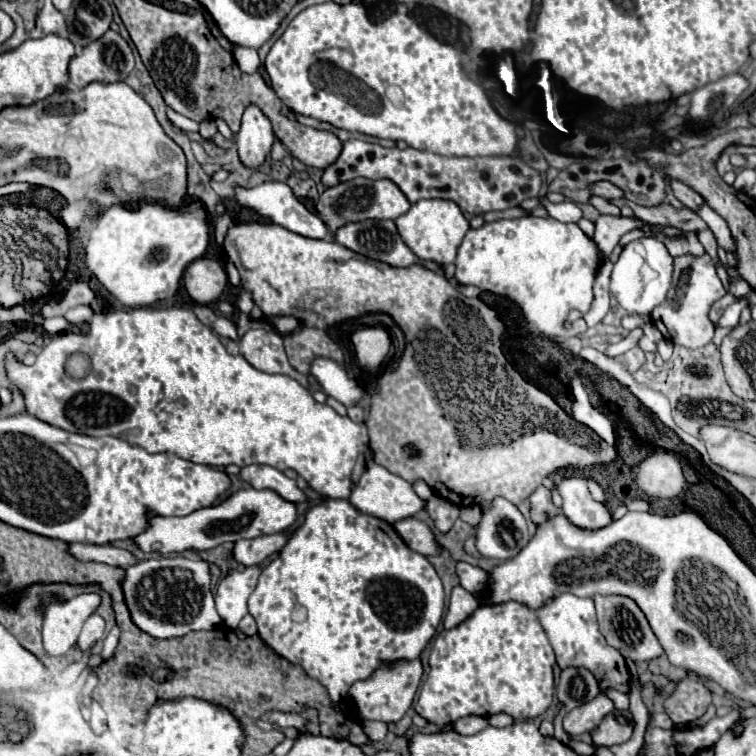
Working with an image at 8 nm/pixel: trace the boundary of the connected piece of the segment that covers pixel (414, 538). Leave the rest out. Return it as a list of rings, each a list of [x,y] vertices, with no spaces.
[[[417,518],[399,520],[395,524],[395,532],[401,536],[401,540],[405,540],[405,544],[411,550],[415,550],[423,556],[437,556],[443,552],[441,544],[435,540],[435,534],[431,532],[431,528]]]

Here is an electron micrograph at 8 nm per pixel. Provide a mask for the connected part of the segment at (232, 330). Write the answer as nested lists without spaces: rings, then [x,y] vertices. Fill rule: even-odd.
[[[217,316],[217,320],[213,322],[211,328],[213,328],[219,336],[227,336],[227,338],[231,338],[231,340],[239,340],[237,328],[235,328],[233,320],[229,320],[229,318],[225,318],[225,316]]]

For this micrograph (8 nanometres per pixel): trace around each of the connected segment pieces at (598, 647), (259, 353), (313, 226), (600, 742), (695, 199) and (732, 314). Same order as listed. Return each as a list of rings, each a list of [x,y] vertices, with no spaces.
[[[561,594],[561,596],[549,600],[543,608],[535,610],[535,614],[553,646],[553,652],[555,652],[555,658],[557,658],[557,664],[561,670],[569,668],[569,666],[585,668],[585,670],[593,672],[593,676],[597,678],[603,692],[607,692],[609,688],[615,688],[619,692],[629,694],[629,682],[631,682],[629,668],[627,668],[621,652],[611,648],[605,642],[605,638],[601,636],[599,626],[597,626],[593,598]]]
[[[249,330],[239,340],[239,350],[245,360],[261,372],[287,374],[297,378],[297,372],[287,362],[283,338],[275,330]]]
[[[263,182],[261,186],[257,188],[237,188],[237,202],[245,208],[251,208],[255,210],[257,214],[261,214],[263,218],[269,218],[271,222],[295,232],[295,234],[301,234],[301,236],[307,236],[307,238],[327,238],[329,236],[329,230],[327,226],[323,224],[323,220],[309,212],[291,192],[291,188],[287,184],[281,184],[281,182]]]
[[[613,710],[613,712],[609,712],[609,716],[605,716],[605,720],[601,720],[601,724],[597,728],[593,728],[591,740],[593,740],[593,746],[609,748],[609,746],[627,742],[631,738],[631,734],[633,734],[631,714]]]
[[[671,180],[671,190],[673,190],[675,198],[691,210],[699,210],[705,204],[705,200],[701,200],[701,196],[697,196],[697,192],[693,188],[689,188],[687,184],[683,184],[679,180]]]
[[[733,302],[731,306],[727,306],[727,310],[723,312],[723,316],[719,318],[719,322],[715,326],[727,326],[727,328],[733,328],[739,324],[739,316],[741,316],[741,310],[745,308],[743,302]]]

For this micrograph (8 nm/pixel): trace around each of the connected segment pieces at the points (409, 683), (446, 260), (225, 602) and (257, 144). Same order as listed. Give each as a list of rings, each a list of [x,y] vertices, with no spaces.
[[[419,660],[387,664],[387,666],[379,668],[371,678],[355,682],[349,690],[349,700],[363,720],[381,720],[387,724],[399,722],[415,698],[421,676],[423,676],[423,668],[421,668]]]
[[[419,200],[415,202],[409,212],[399,216],[395,220],[399,236],[403,242],[413,250],[413,254],[421,260],[433,260],[437,264],[451,264],[457,256],[457,248],[461,246],[461,240],[465,238],[469,226],[469,220],[463,216],[463,212],[453,204],[451,200]]]
[[[259,566],[239,568],[227,574],[219,582],[217,594],[215,594],[217,612],[229,628],[237,628],[239,620],[247,614],[247,598],[257,586],[259,572],[261,572]]]
[[[249,106],[241,120],[241,130],[237,134],[237,152],[245,168],[259,168],[275,142],[271,122],[263,116],[257,106]]]

